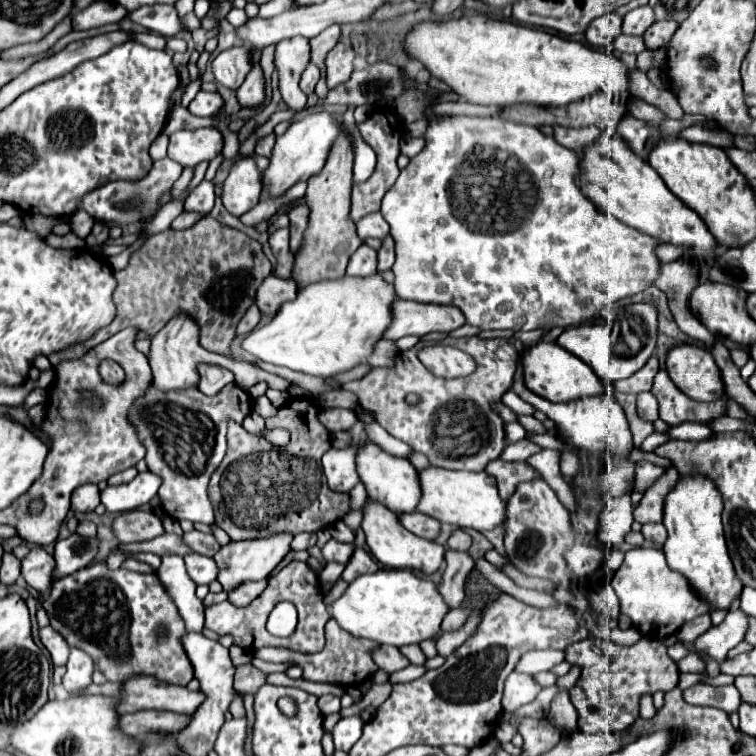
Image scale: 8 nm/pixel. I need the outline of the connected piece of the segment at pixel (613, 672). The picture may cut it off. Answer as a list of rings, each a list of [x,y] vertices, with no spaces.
[[[590,638],[586,642],[574,642],[570,644],[564,654],[566,660],[572,666],[578,666],[582,670],[576,686],[570,690],[570,698],[572,704],[578,710],[578,726],[582,732],[614,732],[614,730],[622,730],[622,726],[630,726],[630,722],[634,720],[634,714],[638,714],[638,700],[644,692],[654,694],[656,690],[672,690],[678,684],[678,664],[668,656],[666,652],[666,644],[656,640],[656,638],[640,638],[634,646],[620,646],[614,648],[614,644],[610,640],[598,640],[598,648],[596,642]]]

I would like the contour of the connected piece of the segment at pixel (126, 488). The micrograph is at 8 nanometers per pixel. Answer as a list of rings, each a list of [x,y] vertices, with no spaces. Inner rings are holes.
[[[140,472],[132,482],[122,486],[106,486],[100,492],[102,504],[108,512],[128,512],[148,504],[160,488],[160,478],[150,472]]]

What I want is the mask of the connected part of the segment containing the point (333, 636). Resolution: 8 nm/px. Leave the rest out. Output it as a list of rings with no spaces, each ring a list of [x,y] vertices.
[[[330,620],[326,624],[326,646],[316,654],[302,654],[302,652],[294,652],[290,648],[282,648],[282,646],[266,646],[262,650],[256,650],[256,656],[262,658],[262,660],[268,660],[268,662],[296,664],[304,670],[306,680],[340,684],[340,686],[356,686],[356,682],[358,684],[366,682],[368,676],[374,676],[374,672],[378,670],[376,662],[372,660],[372,654],[376,650],[378,650],[378,642],[354,638],[354,636],[346,634],[334,620]]]

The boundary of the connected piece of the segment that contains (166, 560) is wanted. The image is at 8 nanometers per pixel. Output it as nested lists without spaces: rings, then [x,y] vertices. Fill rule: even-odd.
[[[162,556],[156,576],[178,606],[178,612],[186,622],[186,630],[200,632],[204,628],[204,604],[196,598],[196,584],[188,578],[184,560],[180,556]]]

